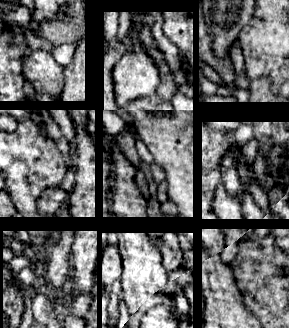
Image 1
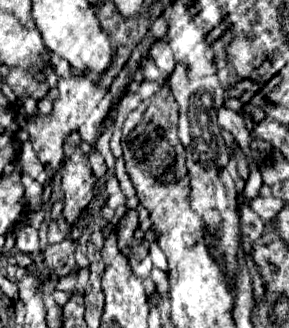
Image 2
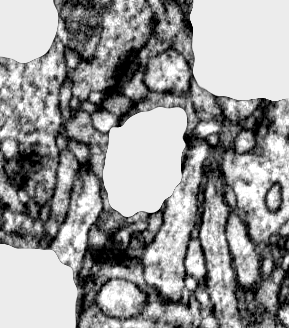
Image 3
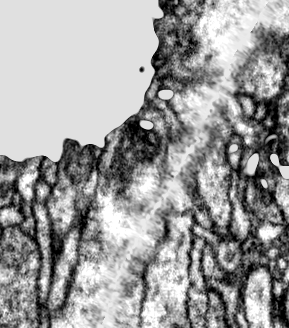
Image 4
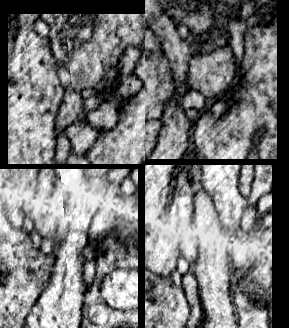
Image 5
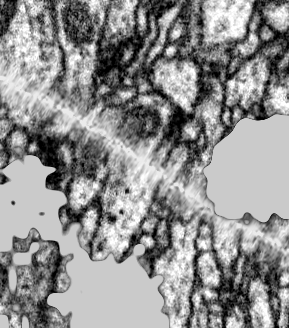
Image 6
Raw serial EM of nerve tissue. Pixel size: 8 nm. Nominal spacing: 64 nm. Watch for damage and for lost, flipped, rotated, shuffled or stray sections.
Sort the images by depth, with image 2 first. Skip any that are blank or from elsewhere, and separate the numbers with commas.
2, 4, 6, 1, 3, 5

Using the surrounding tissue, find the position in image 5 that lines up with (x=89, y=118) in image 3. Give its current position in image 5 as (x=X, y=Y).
(x=86, y=112)

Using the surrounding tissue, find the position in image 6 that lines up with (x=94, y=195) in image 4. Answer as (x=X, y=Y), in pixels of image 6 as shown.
(x=105, y=190)

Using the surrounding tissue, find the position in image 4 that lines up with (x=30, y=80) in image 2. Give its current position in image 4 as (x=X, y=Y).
(x=262, y=75)

